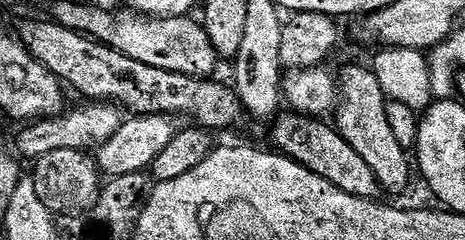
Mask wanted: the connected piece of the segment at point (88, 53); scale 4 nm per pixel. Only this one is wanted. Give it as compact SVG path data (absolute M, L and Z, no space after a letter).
M54 20L48 22L24 22L18 29L20 43L48 69L55 78L59 78L65 87L77 90L80 94L85 94L85 99L111 102L125 111L137 114L166 114L177 116L185 114L195 125L209 131L228 130L231 126L236 126L242 119L242 107L240 98L236 95L235 89L231 85L223 86L212 78L191 78L178 72L162 72L162 68L150 68L150 64L138 64L138 60L130 60L130 56L122 56L109 46L103 46L101 42L93 42L91 38L74 32L70 28L62 28Z

